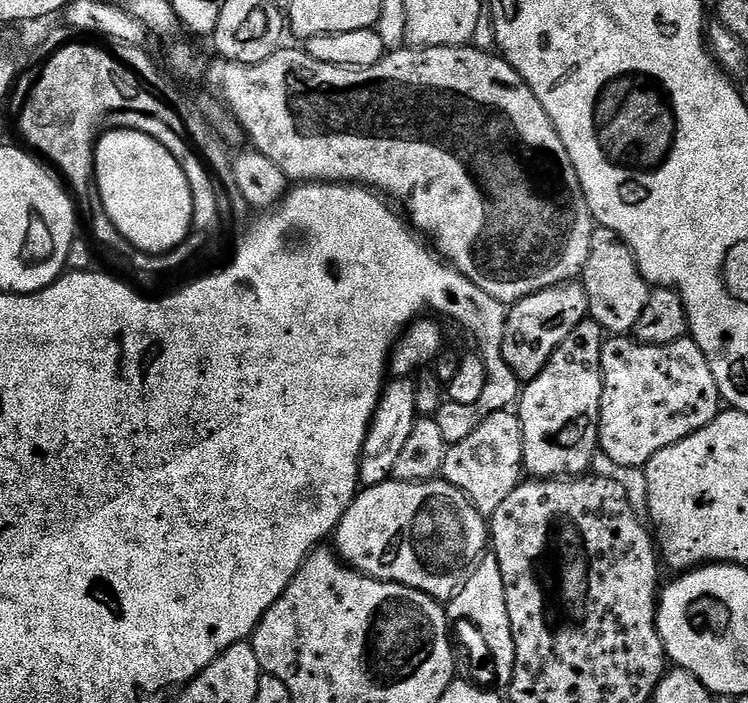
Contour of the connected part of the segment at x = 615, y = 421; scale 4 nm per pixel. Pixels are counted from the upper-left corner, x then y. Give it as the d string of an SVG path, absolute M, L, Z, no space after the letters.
M628 338L605 339L600 351L602 374L602 402L600 403L599 451L621 466L643 469L666 446L682 442L690 434L702 430L722 411L722 397L718 382L706 362L706 354L690 338L670 342L666 346L637 344Z

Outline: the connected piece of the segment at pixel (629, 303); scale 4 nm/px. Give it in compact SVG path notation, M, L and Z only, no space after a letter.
M593 227L590 258L586 258L582 283L588 299L588 315L608 334L631 333L634 322L648 301L650 285L638 270L636 259L618 233L609 228Z

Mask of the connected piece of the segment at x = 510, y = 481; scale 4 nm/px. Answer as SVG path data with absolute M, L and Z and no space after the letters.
M515 411L490 414L476 430L449 447L444 459L443 479L454 485L485 518L491 518L494 510L498 510L522 482L523 441L520 417Z

